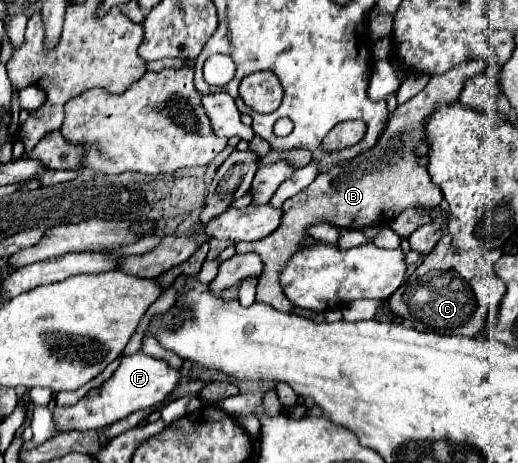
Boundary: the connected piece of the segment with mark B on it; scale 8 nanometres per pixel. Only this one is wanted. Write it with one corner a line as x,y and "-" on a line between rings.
465,60
465,64
459,64
457,68
451,68
449,72
441,76
433,76
429,84
413,96
409,102
399,106
399,114
395,114
395,122
389,122
383,130
379,142
367,150
355,156
349,164
335,166
333,170
319,174
305,190
295,194
293,198
287,198
283,202
283,216
279,228
259,242
239,242
237,252
255,252
261,256
265,268
259,278
257,286
257,302
265,302
281,312
291,312
293,304
285,298
279,274
281,268
287,264
287,260
301,248
299,242
307,238
305,230
309,224
325,222
329,220
337,228
365,228
369,224
387,224
391,222
399,212
411,206
423,206
433,208
439,206
443,200
443,194
437,184
431,182
427,168
417,164
415,146
425,142
425,118
437,110
441,104
449,104
459,100
463,82
469,76
475,76
483,72
487,66
485,60

